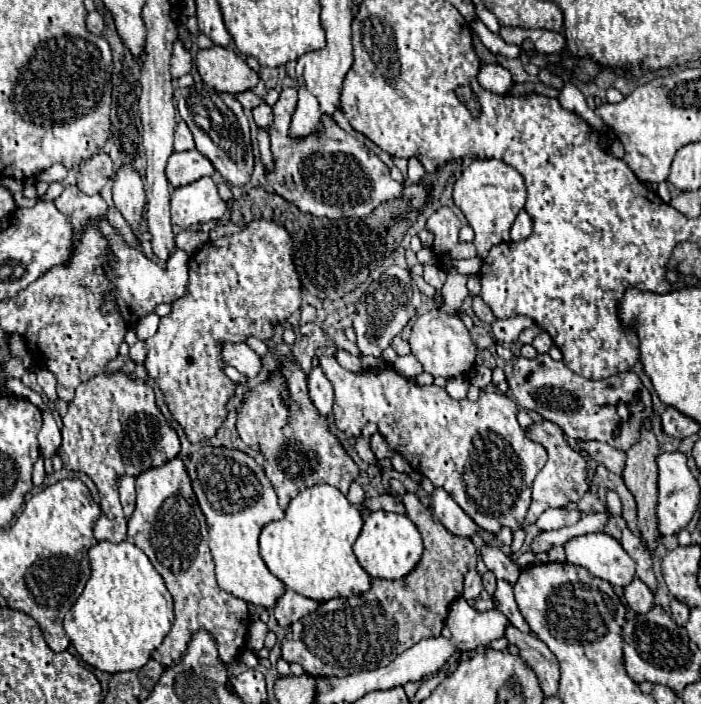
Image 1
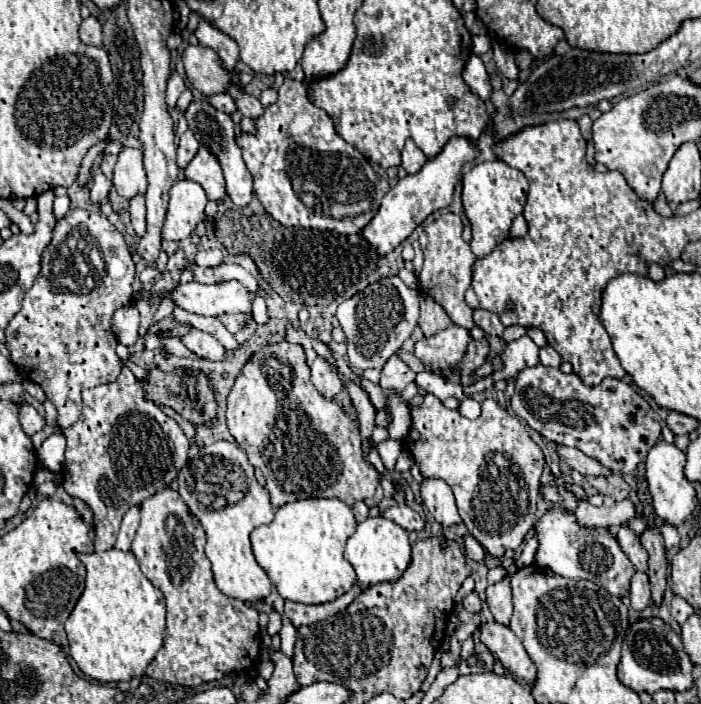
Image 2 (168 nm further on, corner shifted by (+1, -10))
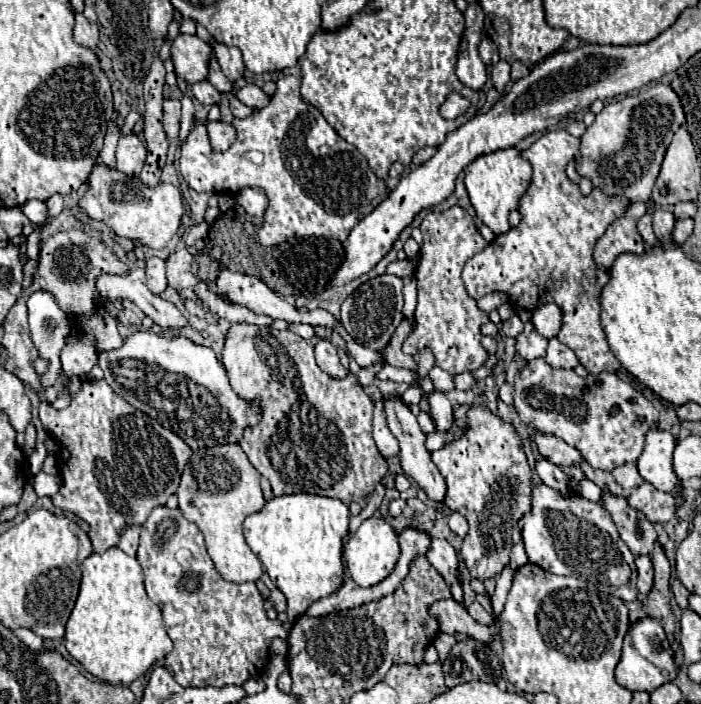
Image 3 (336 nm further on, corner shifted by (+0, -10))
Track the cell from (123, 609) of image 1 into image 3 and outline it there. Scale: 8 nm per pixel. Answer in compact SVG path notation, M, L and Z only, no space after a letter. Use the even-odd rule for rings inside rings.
M109 548L103 554L91 554L79 568L81 590L65 630L67 652L95 678L129 686L173 650L161 610L145 592L143 568L123 550Z

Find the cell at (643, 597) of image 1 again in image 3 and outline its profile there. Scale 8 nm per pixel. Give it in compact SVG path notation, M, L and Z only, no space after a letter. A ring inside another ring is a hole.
M637 556L635 558L637 566L637 588L639 588L639 598L645 598L653 586L653 566L651 566L651 556Z

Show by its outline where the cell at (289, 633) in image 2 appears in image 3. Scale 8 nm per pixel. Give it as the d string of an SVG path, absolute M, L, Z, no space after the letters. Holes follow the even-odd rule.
M285 494L275 496L265 502L265 506L249 514L243 522L243 534L249 544L249 548L259 556L263 562L265 572L273 580L273 584L287 596L287 616L293 622L299 618L299 614L305 614L305 610L319 598L325 598L339 590L343 584L343 562L341 562L341 540L349 530L349 508L337 500L317 494Z

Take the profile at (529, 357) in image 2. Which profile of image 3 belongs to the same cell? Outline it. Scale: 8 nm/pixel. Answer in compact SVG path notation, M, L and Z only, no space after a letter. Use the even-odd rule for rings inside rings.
M525 322L525 328L523 332L517 336L517 352L529 362L529 360L535 360L535 358L541 358L547 350L547 338L543 338L533 322Z

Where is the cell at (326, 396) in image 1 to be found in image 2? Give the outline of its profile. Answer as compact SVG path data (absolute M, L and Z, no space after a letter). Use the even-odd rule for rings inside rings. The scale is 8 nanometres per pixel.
M316 358L314 360L314 364L310 366L310 380L312 380L312 384L316 386L316 390L324 396L324 398L328 398L328 400L332 400L344 386L342 386L342 382L340 382L340 378L334 374L334 370L330 368L330 364L324 360L324 358Z

